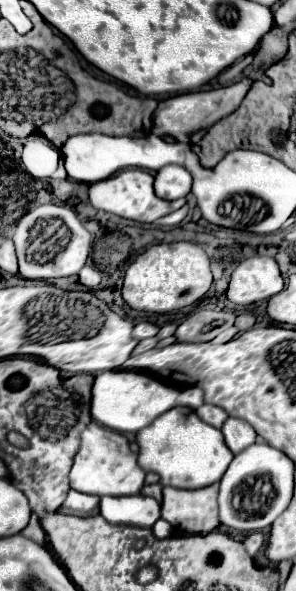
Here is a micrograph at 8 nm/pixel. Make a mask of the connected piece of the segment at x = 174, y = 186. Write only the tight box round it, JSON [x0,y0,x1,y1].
[154,166,192,200]

